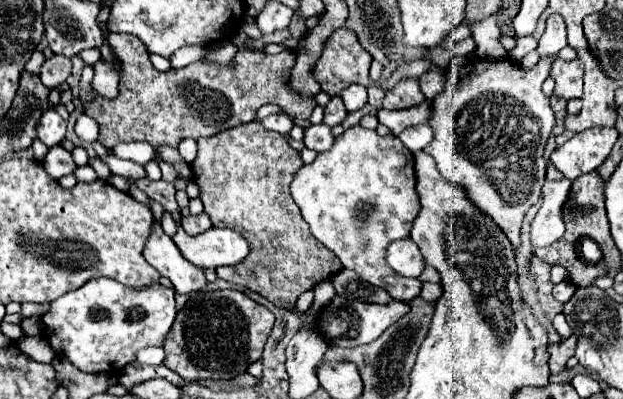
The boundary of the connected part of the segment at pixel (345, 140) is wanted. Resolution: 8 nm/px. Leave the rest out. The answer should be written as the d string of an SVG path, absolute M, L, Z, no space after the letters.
M361 125L345 129L329 151L317 155L309 165L303 165L291 181L291 197L299 205L303 219L307 221L311 235L333 251L345 269L355 271L363 281L385 289L397 301L411 301L421 291L419 279L397 275L385 261L389 243L409 237L413 221L419 213L419 195L415 191L413 153L405 149L397 137L381 137L377 131L363 129Z

